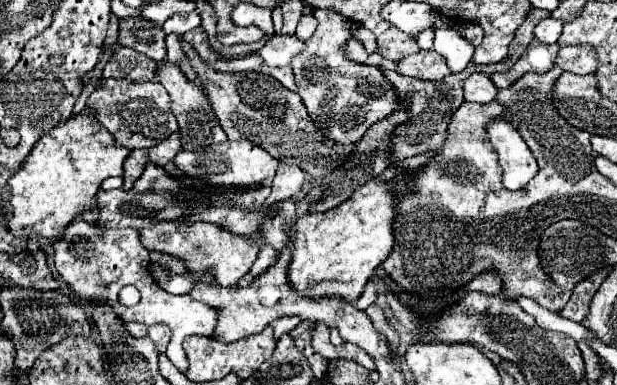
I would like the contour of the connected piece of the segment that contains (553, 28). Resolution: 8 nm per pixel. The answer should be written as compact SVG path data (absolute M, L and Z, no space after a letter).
M552 16L540 20L536 24L536 28L534 28L536 40L540 40L544 44L556 44L558 38L560 38L560 34L562 34L562 22L556 20L556 18L552 18Z

